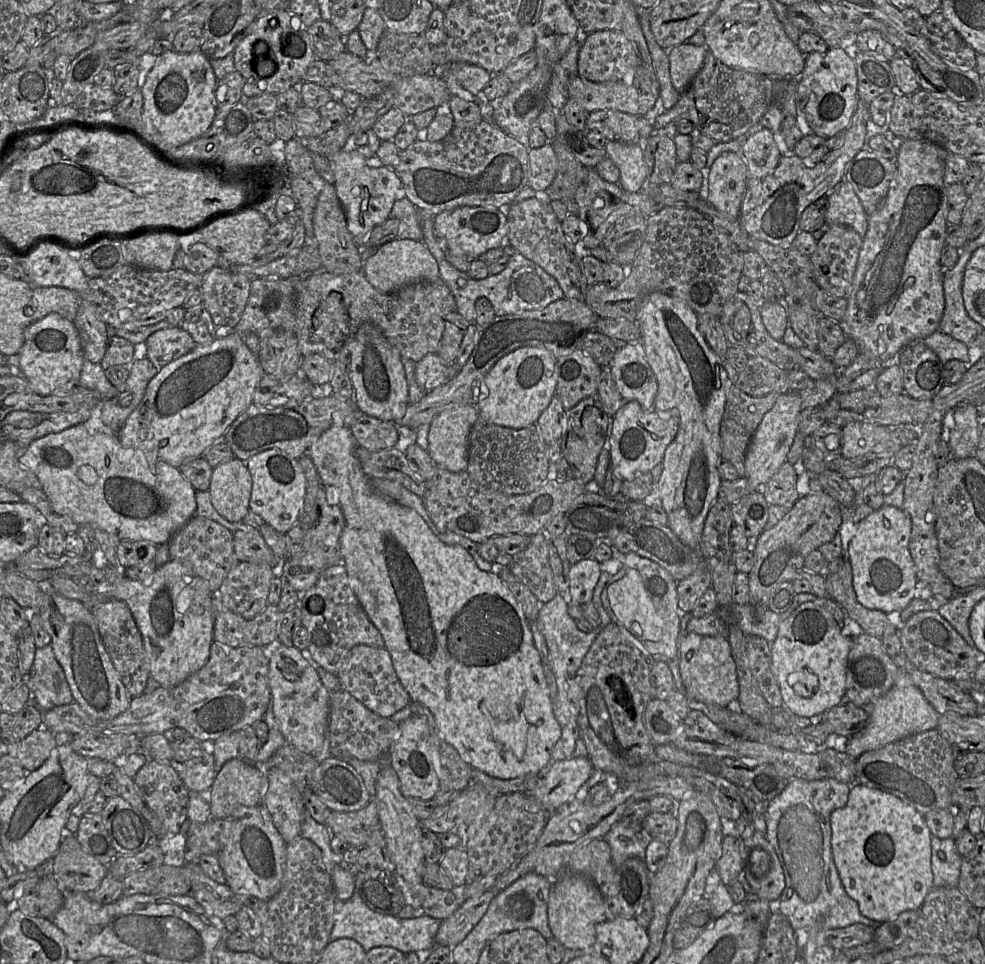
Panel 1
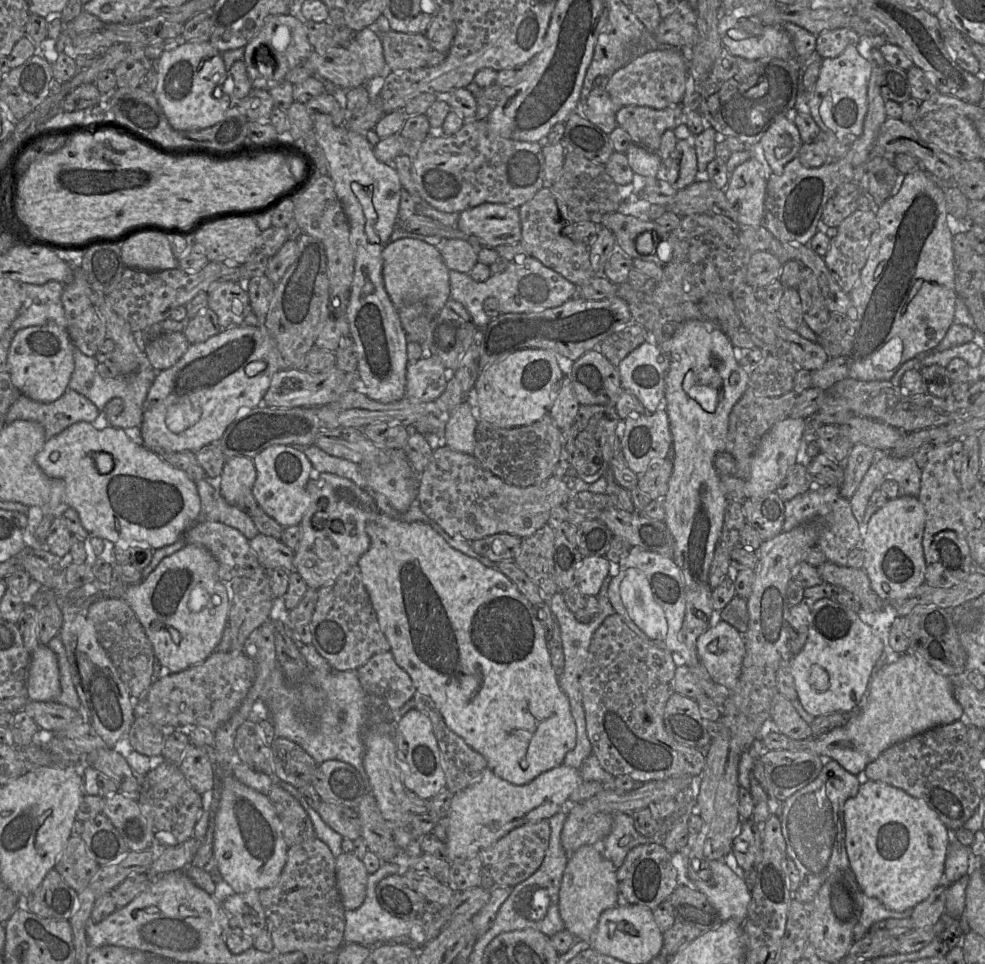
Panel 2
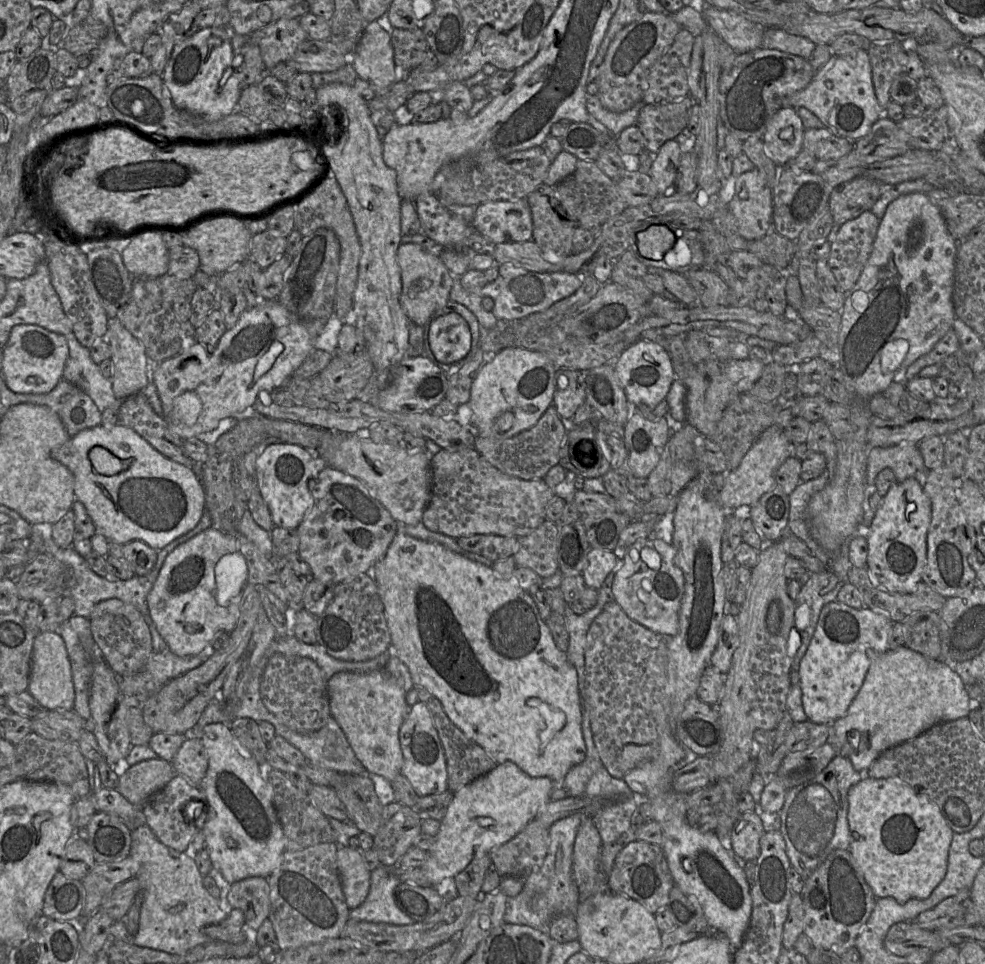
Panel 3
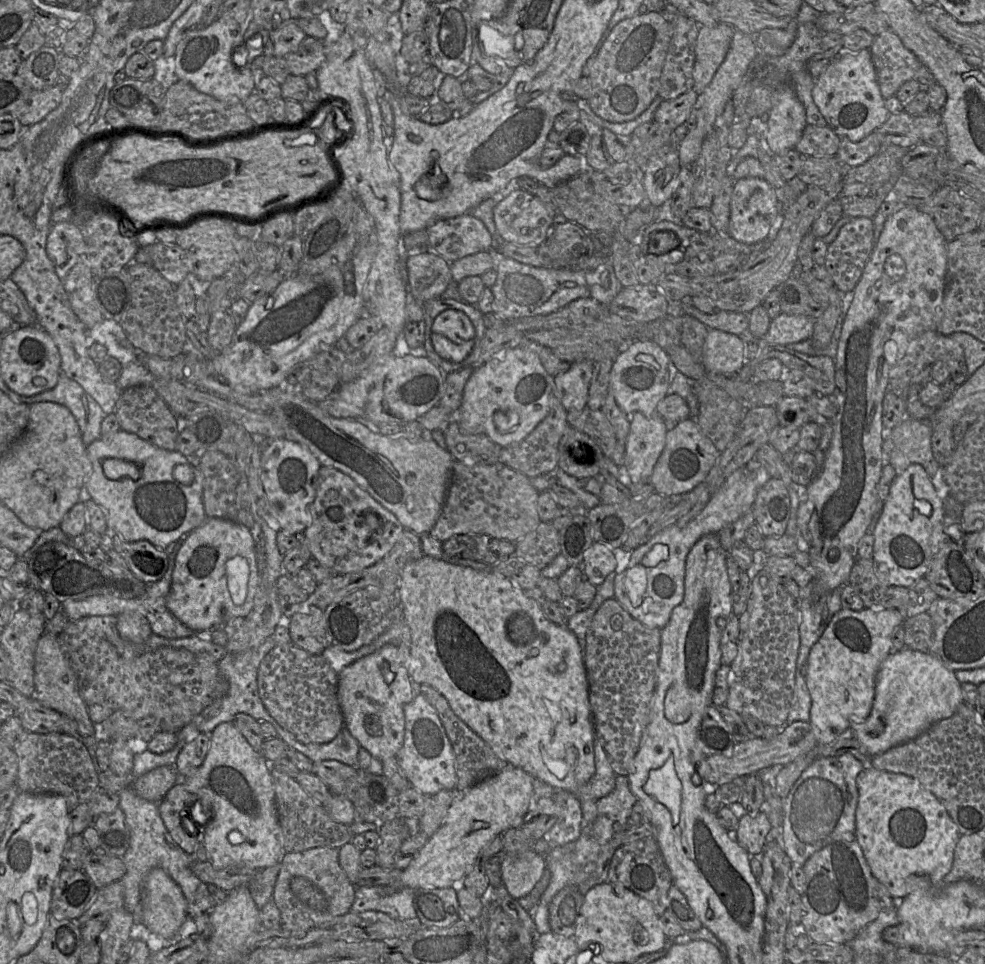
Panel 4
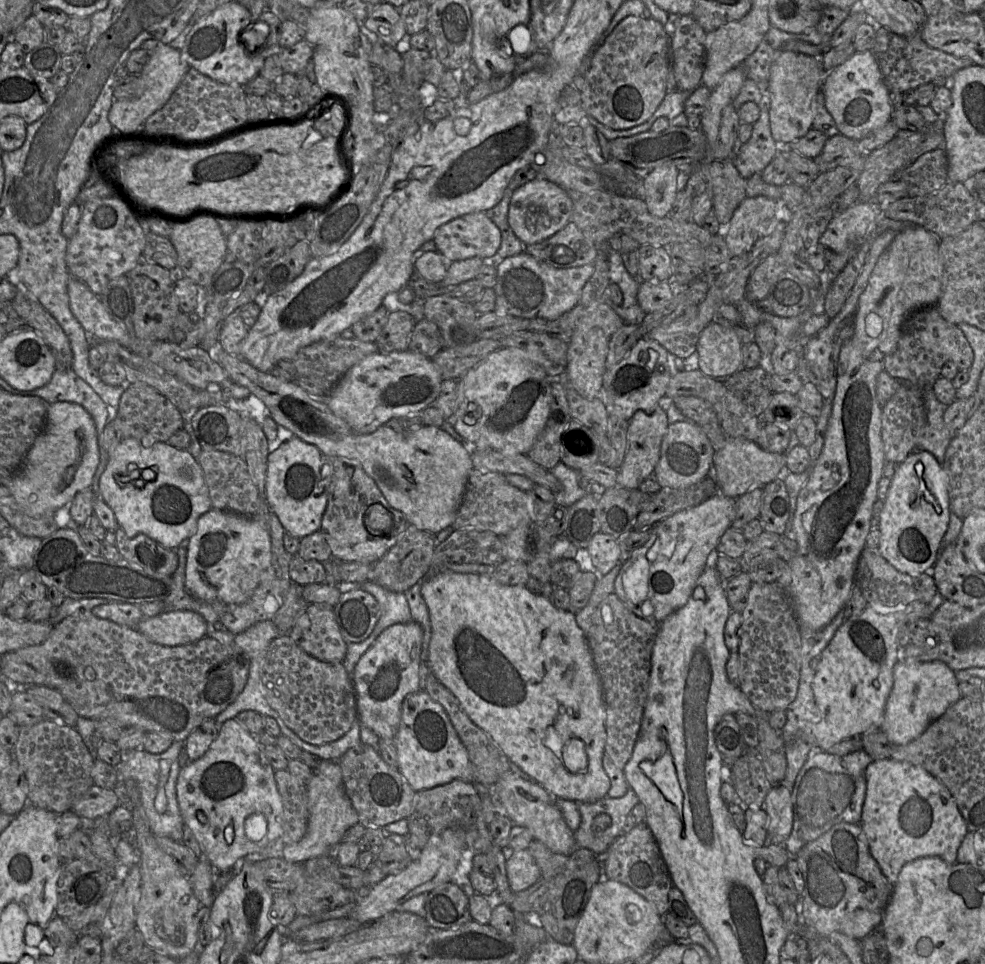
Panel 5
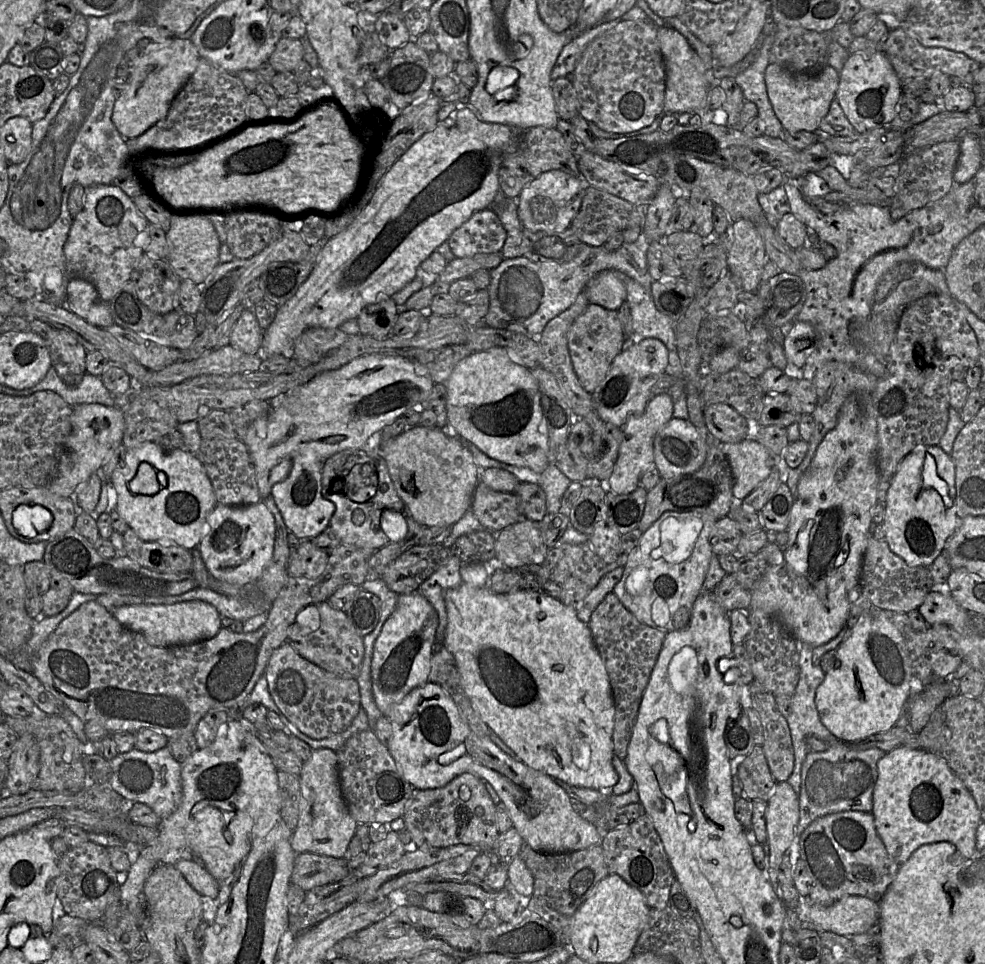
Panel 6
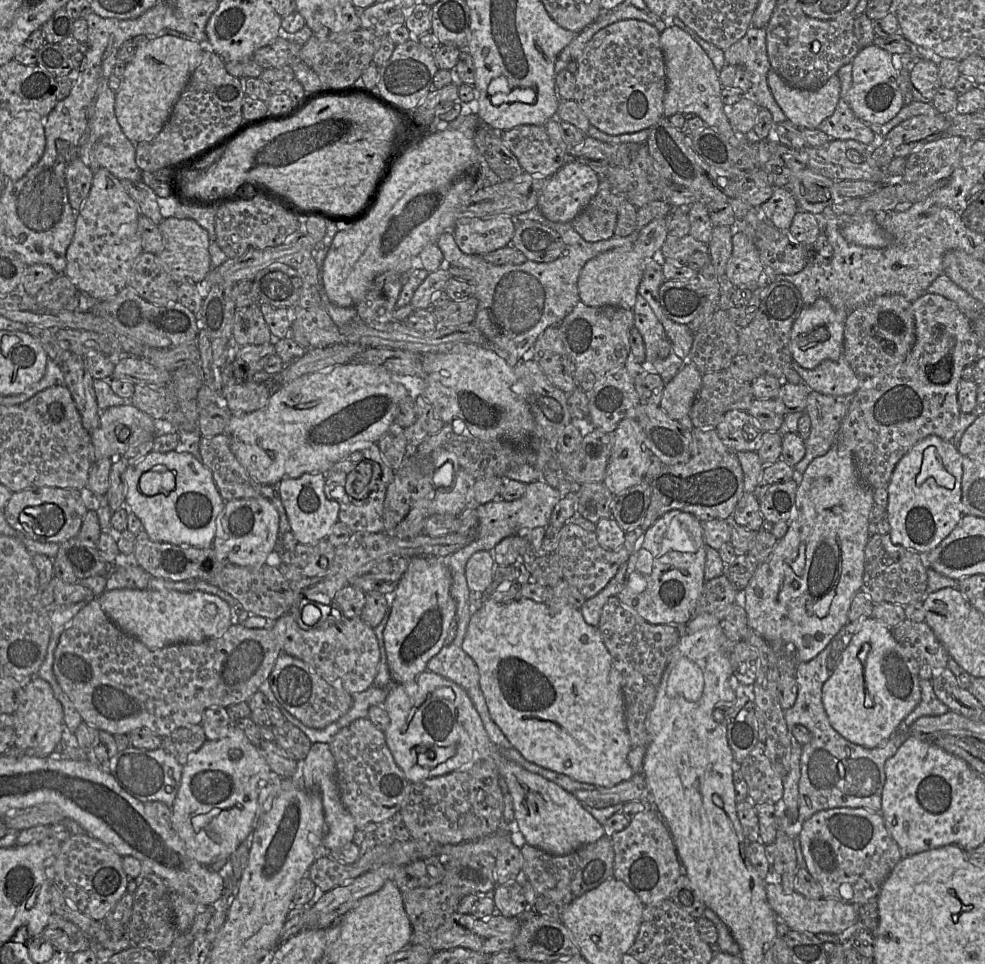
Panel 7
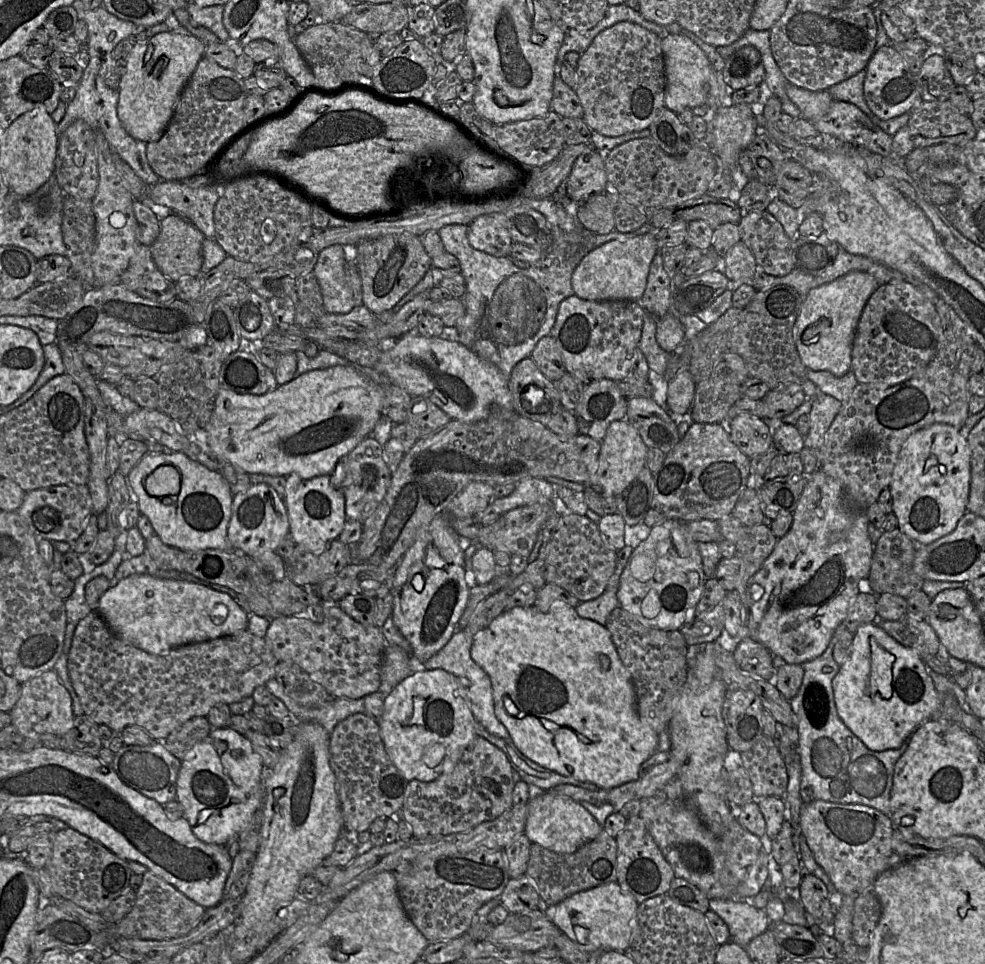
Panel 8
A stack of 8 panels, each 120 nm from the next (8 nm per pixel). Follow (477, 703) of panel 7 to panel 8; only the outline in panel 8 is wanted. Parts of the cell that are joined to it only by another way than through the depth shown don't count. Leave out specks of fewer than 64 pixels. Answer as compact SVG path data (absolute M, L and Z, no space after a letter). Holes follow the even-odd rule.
M456 629L448 643L423 663L424 668L427 670L441 669L455 676L461 686L461 693L464 695L476 721L479 722L490 734L499 738L507 739L510 737L509 732L498 720L494 712L490 677L471 658L470 650L472 642L473 635L467 629Z

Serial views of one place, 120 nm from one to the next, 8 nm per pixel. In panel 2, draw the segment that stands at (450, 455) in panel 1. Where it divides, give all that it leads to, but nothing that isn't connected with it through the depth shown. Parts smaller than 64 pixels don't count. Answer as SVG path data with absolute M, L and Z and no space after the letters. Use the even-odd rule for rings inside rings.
M467 398L446 416L443 444L465 454L473 454L477 426L476 411Z

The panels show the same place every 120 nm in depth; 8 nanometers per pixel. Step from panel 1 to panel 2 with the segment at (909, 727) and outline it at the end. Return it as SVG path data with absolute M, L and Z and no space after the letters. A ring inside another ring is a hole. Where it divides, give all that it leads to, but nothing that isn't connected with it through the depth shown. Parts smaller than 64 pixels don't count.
M901 653L895 663L872 675L867 691L847 723L819 737L794 740L780 732L759 737L765 750L804 751L830 758L857 775L889 747L941 725L961 719L963 708L953 695L952 678L936 673L919 656Z

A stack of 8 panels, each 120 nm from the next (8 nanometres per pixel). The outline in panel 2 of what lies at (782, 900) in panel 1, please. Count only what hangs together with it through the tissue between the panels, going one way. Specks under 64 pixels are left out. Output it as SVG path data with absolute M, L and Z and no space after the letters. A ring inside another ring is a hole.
M823 759L825 765L818 777L782 802L782 813L779 817L787 856L794 862L800 877L799 887L792 898L803 904L813 901L815 894L830 875L849 868L843 807L846 800L857 794L860 783L856 775L846 771L836 761ZM862 892L861 896L861 915L858 923L853 929L853 941L859 941L866 933L870 930L871 926L877 922L884 921L886 919L903 919L910 918L912 909L895 912L887 909L878 899L870 898L864 895Z

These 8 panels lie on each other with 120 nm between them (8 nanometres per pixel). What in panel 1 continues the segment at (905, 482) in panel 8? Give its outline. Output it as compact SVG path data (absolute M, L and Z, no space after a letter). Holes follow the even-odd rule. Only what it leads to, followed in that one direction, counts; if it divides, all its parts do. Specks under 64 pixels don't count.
M883 505L860 522L848 546L853 588L864 607L884 613L902 611L917 597L920 583L911 557L911 519L902 509Z

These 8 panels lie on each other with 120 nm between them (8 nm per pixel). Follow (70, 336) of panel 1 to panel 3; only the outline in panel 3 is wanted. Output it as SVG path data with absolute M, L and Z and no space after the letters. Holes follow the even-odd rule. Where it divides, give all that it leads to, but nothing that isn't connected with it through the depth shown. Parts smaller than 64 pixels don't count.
M20 324L12 328L10 337L3 347L2 377L15 393L47 394L63 379L68 359L65 337L34 324Z

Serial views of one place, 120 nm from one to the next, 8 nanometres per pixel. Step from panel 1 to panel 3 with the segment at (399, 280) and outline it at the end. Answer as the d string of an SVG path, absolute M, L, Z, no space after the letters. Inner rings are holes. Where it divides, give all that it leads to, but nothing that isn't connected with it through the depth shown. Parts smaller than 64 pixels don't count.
M401 243L397 251L397 261L401 270L401 305L412 323L424 326L432 315L450 300L454 276L438 253L429 252L415 243Z

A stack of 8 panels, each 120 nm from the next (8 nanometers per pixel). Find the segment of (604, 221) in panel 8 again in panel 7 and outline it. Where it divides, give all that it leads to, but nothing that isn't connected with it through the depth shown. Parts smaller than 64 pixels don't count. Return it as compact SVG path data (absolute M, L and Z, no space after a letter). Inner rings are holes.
M599 188L571 225L587 242L606 240L614 236L618 210L619 196L612 189Z

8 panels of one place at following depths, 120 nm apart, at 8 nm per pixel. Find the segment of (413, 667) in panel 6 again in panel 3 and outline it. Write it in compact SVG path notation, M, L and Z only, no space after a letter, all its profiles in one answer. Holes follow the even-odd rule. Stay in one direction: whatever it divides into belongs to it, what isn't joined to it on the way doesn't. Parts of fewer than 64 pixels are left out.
M384 670L338 672L327 682L327 696L332 717L343 730L366 773L381 776L389 783L401 774L403 755L399 731L410 707L398 680Z

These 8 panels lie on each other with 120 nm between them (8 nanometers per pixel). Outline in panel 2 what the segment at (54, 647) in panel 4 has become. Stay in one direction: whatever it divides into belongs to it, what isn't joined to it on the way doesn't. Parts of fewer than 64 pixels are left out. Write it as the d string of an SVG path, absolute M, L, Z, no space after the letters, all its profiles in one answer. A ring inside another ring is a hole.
M44 644L31 653L26 681L26 695L37 702L57 702L61 693L56 654Z

